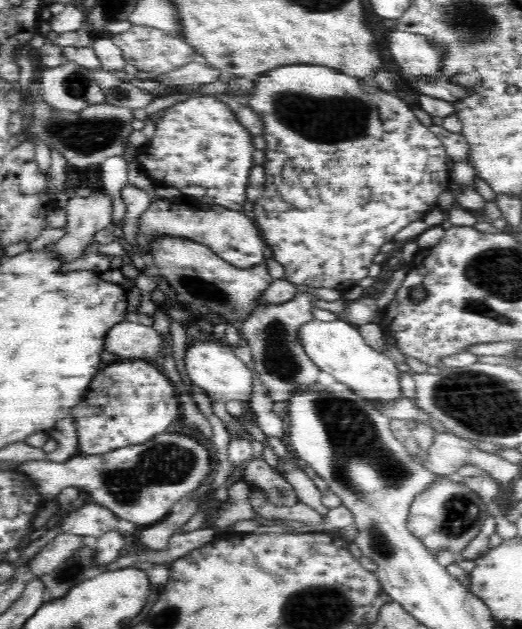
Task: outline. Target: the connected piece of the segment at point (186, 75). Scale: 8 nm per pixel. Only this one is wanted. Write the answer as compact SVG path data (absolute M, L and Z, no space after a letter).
M191 61L182 67L176 67L172 71L158 75L155 80L170 86L192 85L194 83L214 83L225 76L220 70L202 63Z

